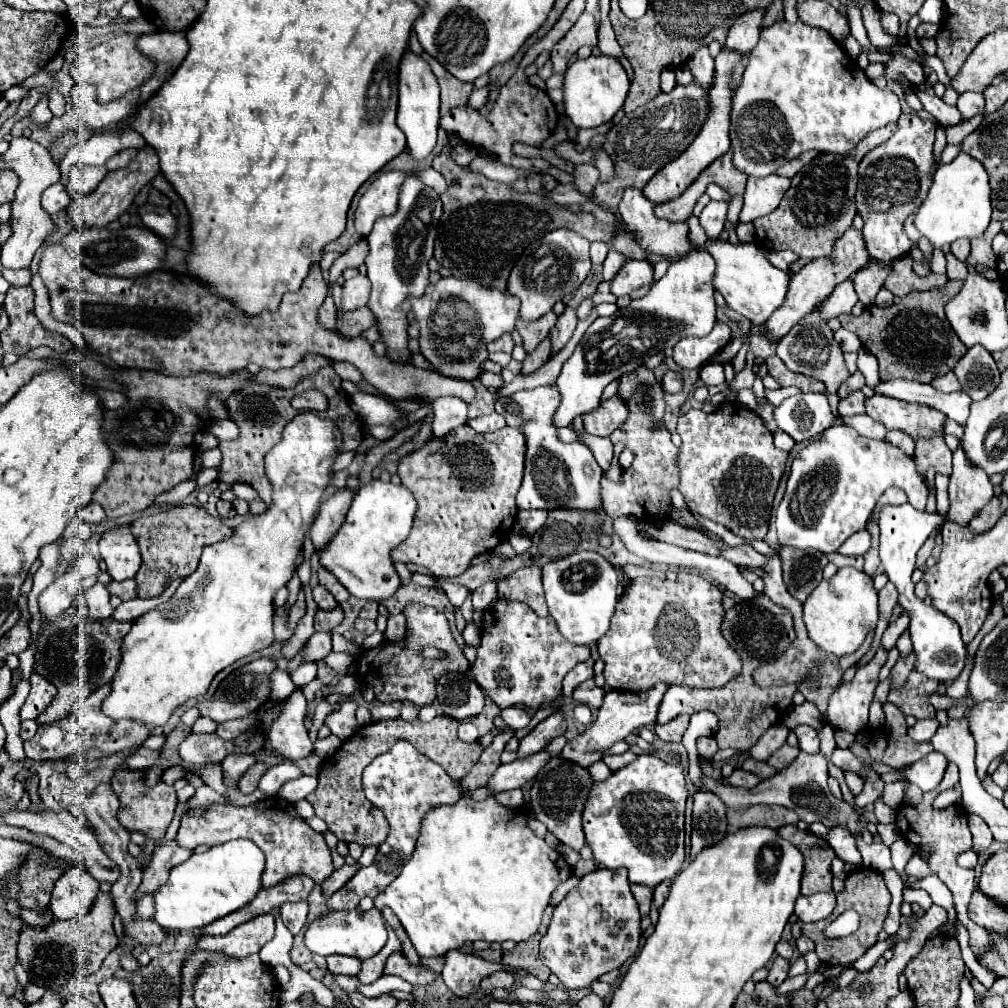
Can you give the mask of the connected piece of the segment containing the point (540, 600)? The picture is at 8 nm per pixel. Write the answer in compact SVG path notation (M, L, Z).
M521 567L513 575L501 579L497 583L499 597L507 597L513 601L527 603L539 617L547 617L543 585L541 585L541 567Z

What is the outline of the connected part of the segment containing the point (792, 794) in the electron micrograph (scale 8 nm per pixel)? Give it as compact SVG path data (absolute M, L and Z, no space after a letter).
M799 753L797 759L787 767L781 769L777 775L761 781L757 787L753 789L743 789L743 787L731 787L727 783L721 783L721 777L713 777L713 775L701 775L701 783L703 789L715 793L727 807L731 809L741 809L741 807L749 807L755 803L777 803L783 805L787 809L793 809L799 819L803 819L807 825L811 823L823 823L825 827L837 827L843 825L847 827L855 839L861 839L863 829L869 825L865 813L857 807L853 807L851 803L843 801L843 799L835 799L827 787L827 759L825 755L809 755L809 753Z

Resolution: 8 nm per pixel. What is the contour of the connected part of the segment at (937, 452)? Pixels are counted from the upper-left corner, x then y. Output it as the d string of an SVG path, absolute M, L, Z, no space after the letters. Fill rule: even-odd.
M933 433L931 437L917 437L913 459L921 477L925 477L929 469L951 475L951 451L939 433Z

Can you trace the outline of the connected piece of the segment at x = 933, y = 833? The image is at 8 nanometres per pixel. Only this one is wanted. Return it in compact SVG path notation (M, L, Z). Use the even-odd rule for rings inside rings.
M949 763L945 771L944 777L940 783L940 787L937 787L935 791L929 791L929 793L923 793L923 801L917 805L917 807L909 807L909 805L901 805L899 809L899 815L897 815L897 825L899 825L899 831L907 837L907 841L911 841L913 845L931 845L933 851L931 851L931 859L928 861L930 869L940 878L941 881L945 881L945 885L949 887L949 891L953 893L953 903L955 903L955 911L957 911L957 919L965 925L965 929L969 931L969 947L975 955L975 959L983 959L987 953L993 953L995 951L995 943L991 941L991 935L987 929L979 927L977 923L973 923L969 919L969 901L971 901L971 895L975 891L975 871L973 869L963 869L957 865L957 855L971 849L971 833L969 833L969 827L967 827L967 811L961 807L961 805L951 805L947 809L933 809L931 803L933 799L945 791L945 789L951 789L959 783L959 773L957 773L957 767L953 763Z

